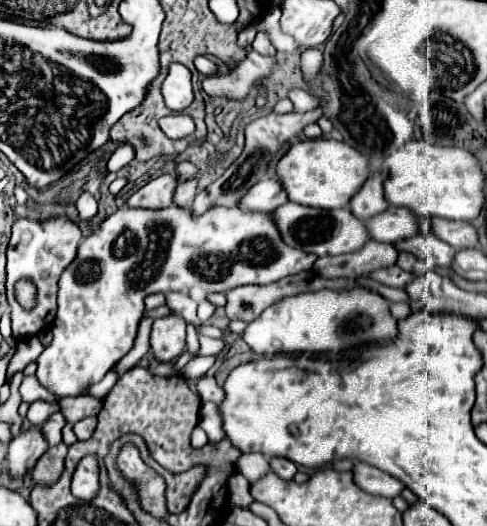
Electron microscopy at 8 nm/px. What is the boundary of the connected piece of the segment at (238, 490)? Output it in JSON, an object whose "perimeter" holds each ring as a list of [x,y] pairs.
{"perimeter":[[[239,473],[229,481],[229,501],[235,507],[249,507],[253,503],[253,497],[249,493],[249,483],[247,479]]]}

